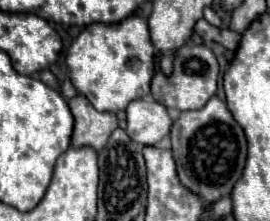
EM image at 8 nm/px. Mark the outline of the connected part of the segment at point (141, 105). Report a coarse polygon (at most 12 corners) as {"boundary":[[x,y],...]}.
{"boundary":[[136,99],[126,107],[126,133],[156,145],[170,133],[162,103]]}

